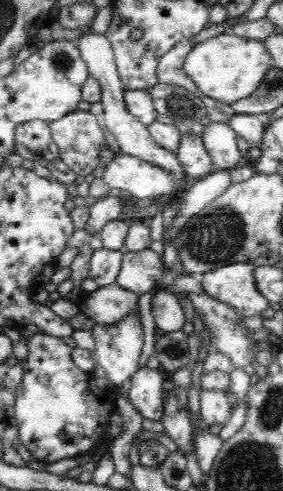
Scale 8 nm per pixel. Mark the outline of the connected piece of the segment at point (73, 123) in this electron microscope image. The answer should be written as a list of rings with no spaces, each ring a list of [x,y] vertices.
[[[78,109],[68,113],[68,115],[64,115],[64,117],[60,117],[58,121],[49,123],[51,137],[57,146],[59,156],[77,176],[82,175],[85,178],[91,176],[92,171],[102,162],[99,156],[100,149],[107,141],[101,124],[101,118],[90,112]]]

